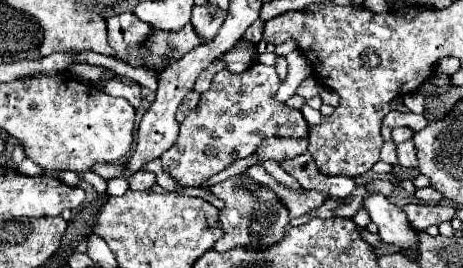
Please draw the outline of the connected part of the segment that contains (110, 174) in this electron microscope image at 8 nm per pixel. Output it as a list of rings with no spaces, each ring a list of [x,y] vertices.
[[[97,163],[97,165],[91,167],[91,171],[97,173],[99,177],[103,177],[103,179],[115,179],[115,177],[121,175],[123,165],[121,163]]]

